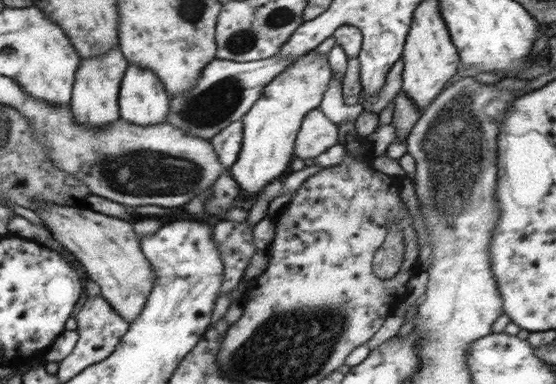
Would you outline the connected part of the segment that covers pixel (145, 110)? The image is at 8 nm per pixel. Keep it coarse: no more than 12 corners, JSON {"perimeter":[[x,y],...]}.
{"perimeter":[[129,64],[120,116],[136,126],[164,123],[170,96],[148,69]]}

